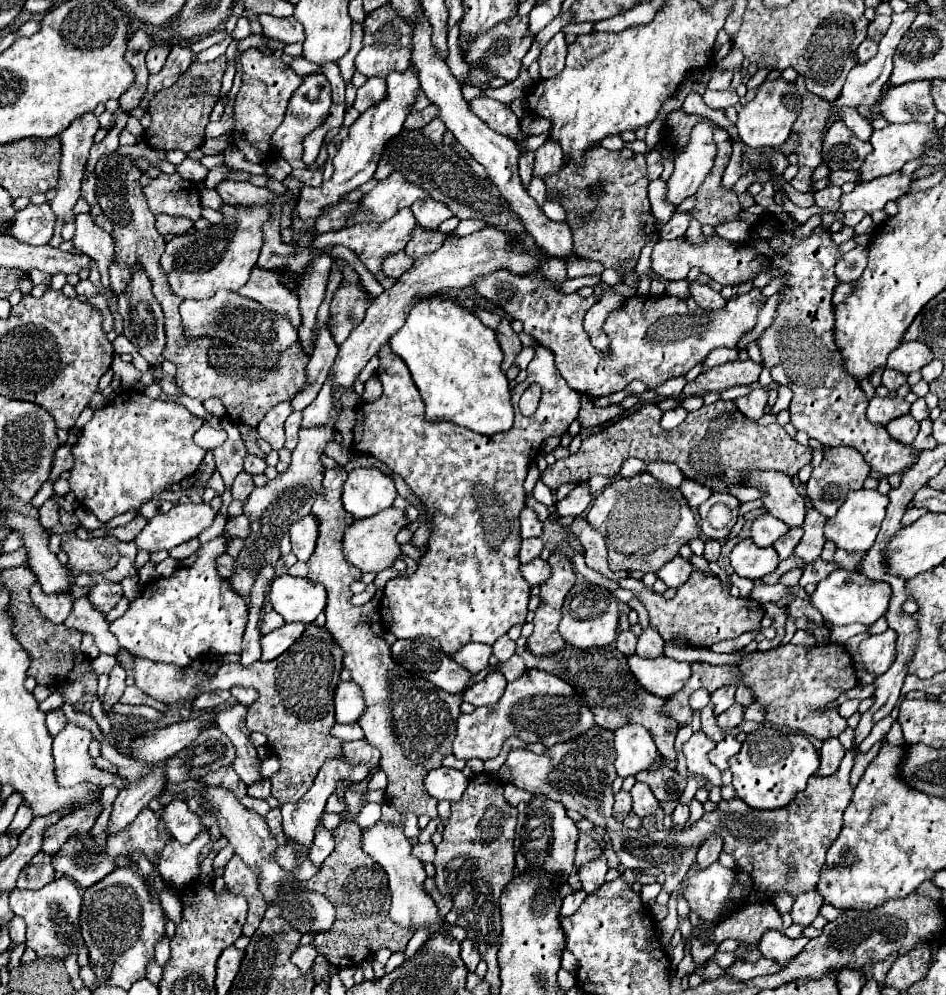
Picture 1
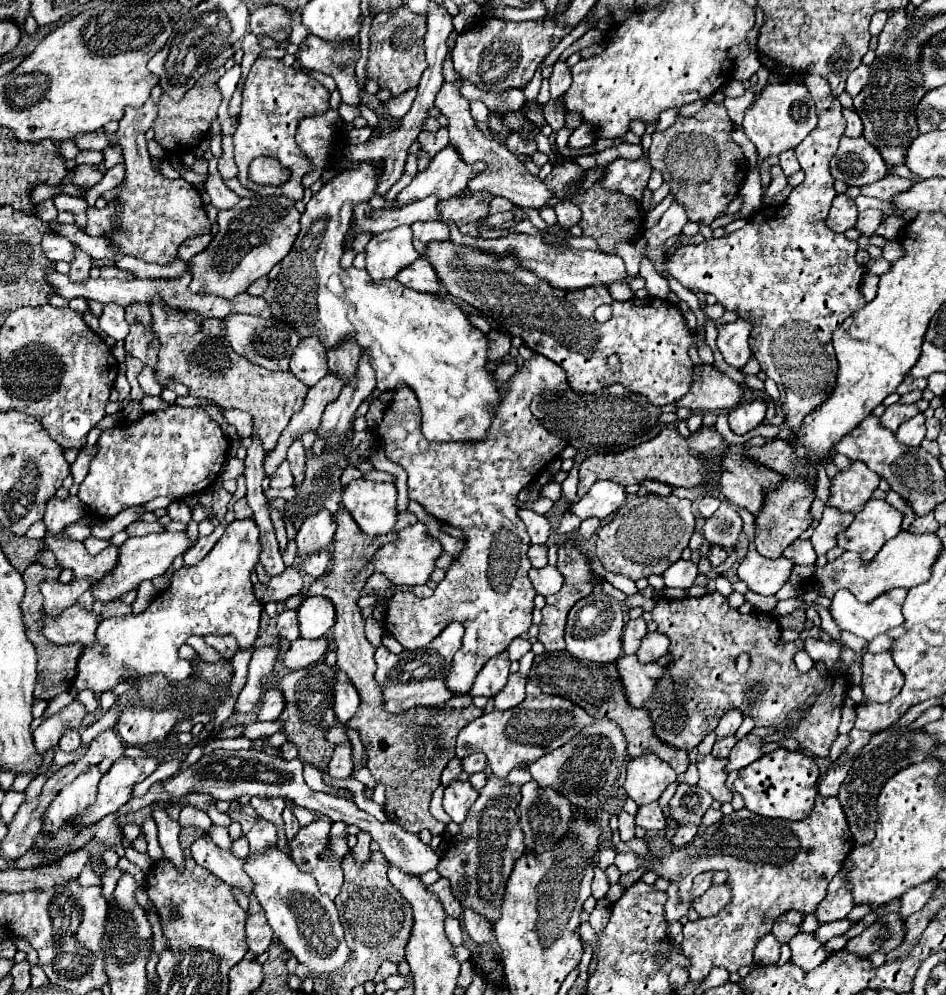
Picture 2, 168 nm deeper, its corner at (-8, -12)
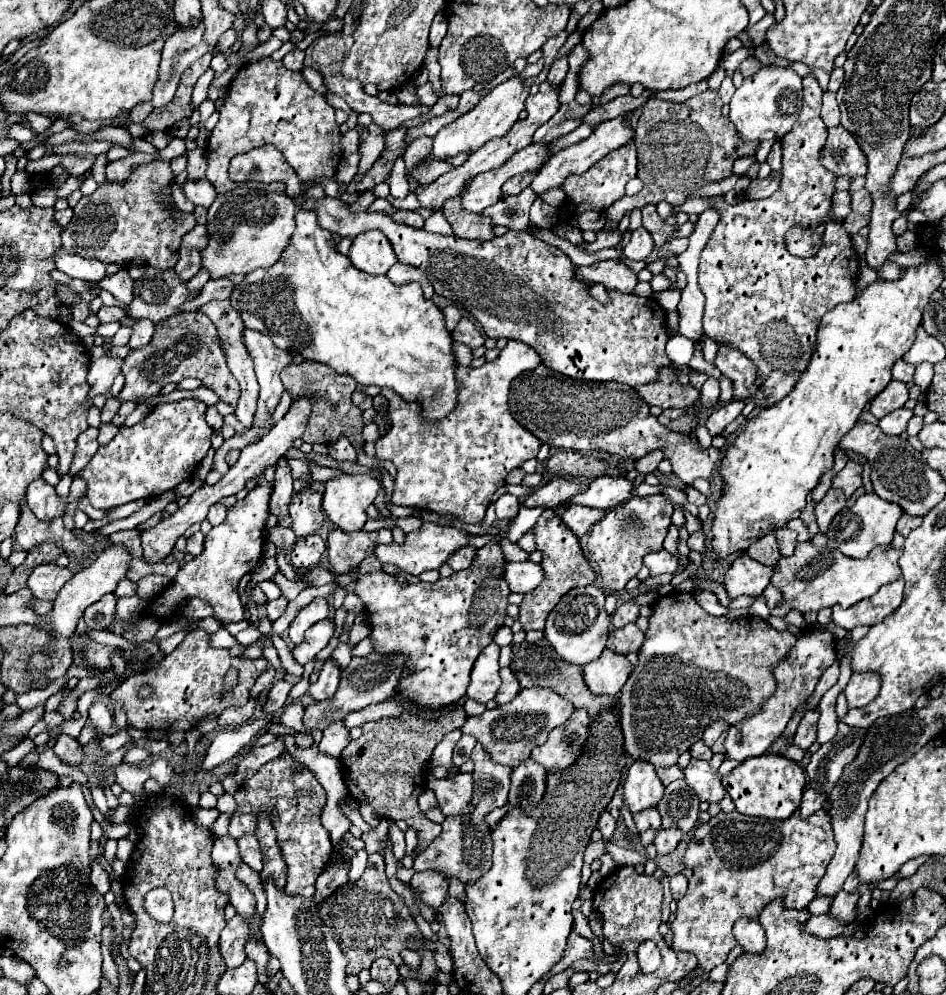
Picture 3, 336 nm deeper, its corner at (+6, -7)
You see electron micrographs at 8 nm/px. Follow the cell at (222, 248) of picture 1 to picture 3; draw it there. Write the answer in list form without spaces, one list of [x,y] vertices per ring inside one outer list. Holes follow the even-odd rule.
[[[245,186],[217,194],[207,216],[209,246],[203,254],[203,268],[211,272],[211,278],[225,278],[229,274],[249,274],[255,268],[273,266],[295,232],[295,212],[295,202],[285,194],[269,194]]]

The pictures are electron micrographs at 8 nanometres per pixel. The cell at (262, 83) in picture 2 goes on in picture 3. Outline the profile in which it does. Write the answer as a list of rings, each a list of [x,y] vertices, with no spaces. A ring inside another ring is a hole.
[[[263,58],[259,62],[241,66],[237,76],[229,84],[227,98],[219,110],[219,122],[207,140],[207,180],[215,186],[217,192],[229,192],[237,188],[237,184],[227,178],[227,168],[231,158],[237,154],[245,154],[251,148],[257,148],[263,144],[273,144],[285,156],[285,160],[291,164],[291,168],[297,172],[301,180],[333,178],[337,164],[343,156],[339,140],[341,140],[341,130],[335,122],[335,110],[327,104],[325,96],[315,92],[305,82],[301,72],[287,70],[283,62]]]

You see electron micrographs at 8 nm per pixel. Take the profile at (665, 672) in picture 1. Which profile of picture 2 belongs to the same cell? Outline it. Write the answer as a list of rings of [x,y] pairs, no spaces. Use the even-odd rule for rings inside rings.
[[[623,655],[617,661],[617,667],[627,691],[627,699],[635,707],[645,707],[645,703],[655,695],[661,675],[667,671],[667,667],[661,663],[643,665],[635,655]]]

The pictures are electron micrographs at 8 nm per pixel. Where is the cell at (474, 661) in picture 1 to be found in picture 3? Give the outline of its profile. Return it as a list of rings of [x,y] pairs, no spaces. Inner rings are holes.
[[[491,642],[477,658],[473,672],[471,672],[471,684],[467,688],[467,698],[473,698],[475,702],[487,704],[495,698],[501,678],[499,678],[499,646]]]

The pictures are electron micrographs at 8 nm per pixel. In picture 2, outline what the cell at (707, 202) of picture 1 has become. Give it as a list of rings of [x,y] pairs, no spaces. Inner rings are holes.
[[[709,101],[693,117],[677,117],[667,131],[653,133],[653,143],[647,151],[649,163],[663,173],[675,201],[685,205],[689,221],[699,225],[711,225],[723,215],[747,177],[749,165],[741,147],[731,139],[731,129],[727,109]]]

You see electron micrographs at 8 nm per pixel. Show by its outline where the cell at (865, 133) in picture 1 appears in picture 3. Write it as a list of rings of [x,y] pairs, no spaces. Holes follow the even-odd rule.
[[[833,92],[823,94],[823,104],[821,104],[821,118],[827,126],[839,126],[839,104],[835,100]]]

